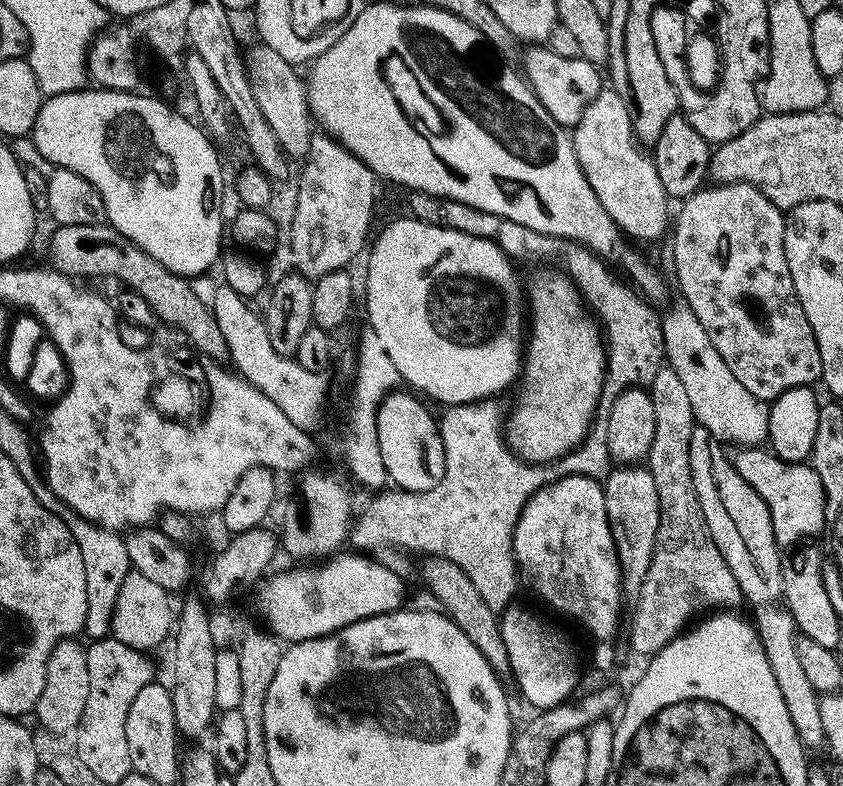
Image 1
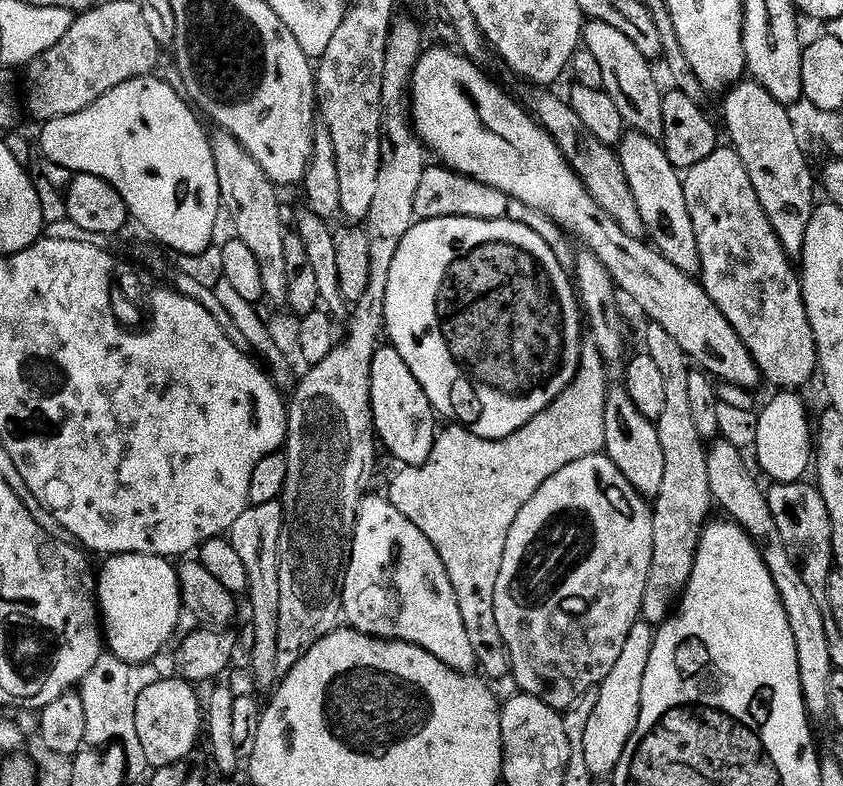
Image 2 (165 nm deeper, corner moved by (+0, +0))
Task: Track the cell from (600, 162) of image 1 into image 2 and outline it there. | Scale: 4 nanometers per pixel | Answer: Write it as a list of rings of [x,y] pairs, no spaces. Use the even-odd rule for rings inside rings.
[[[635,130],[625,131],[618,143],[620,165],[630,182],[630,194],[638,202],[638,214],[642,218],[651,243],[678,270],[689,274],[699,273],[700,255],[698,238],[694,234],[694,222],[690,222],[690,210],[686,208],[681,173],[666,158],[659,139]]]

